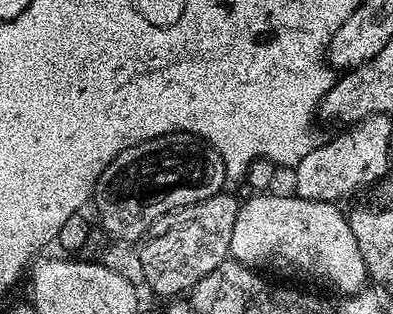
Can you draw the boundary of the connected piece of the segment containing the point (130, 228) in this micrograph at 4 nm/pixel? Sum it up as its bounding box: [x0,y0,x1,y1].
[92,134,226,244]

